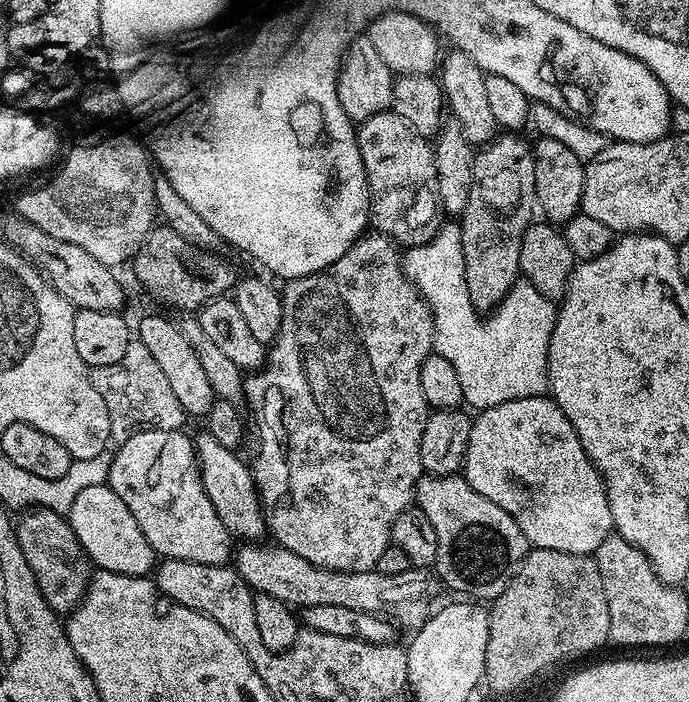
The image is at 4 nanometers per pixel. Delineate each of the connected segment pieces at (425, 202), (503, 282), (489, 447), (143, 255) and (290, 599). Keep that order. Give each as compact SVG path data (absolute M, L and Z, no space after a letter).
M389 110L359 121L356 141L368 175L371 227L405 249L432 240L440 230L442 209L429 137L418 135L397 112Z
M515 131L498 134L472 157L468 197L458 223L466 266L466 290L477 310L495 308L520 276L518 250L522 246L522 234L533 219L536 203L532 148L520 136Z
M547 395L518 398L510 402L502 402L498 406L490 406L483 409L472 422L470 442L466 446L462 475L469 486L474 490L478 490L478 494L482 494L482 498L490 498L490 502L498 502L498 506L502 506L502 510L506 510L506 514L514 517L522 530L522 534L526 534L528 543L533 548L562 550L570 554L587 556L595 553L596 547L613 531L612 515L610 514L610 506L608 505L608 490L604 487L604 480L600 476L600 472L590 462L586 450L582 450L582 442L578 438L574 426L566 418L566 414L562 414L562 410L556 404L556 401Z
M163 226L153 227L148 233L148 237L138 246L136 255L130 261L130 269L136 275L136 280L144 288L149 288L160 300L165 300L168 304L173 304L176 308L181 308L181 313L196 314L205 304L218 297L231 293L238 279L238 274L228 268L228 264L220 256L215 256L215 251L199 249L192 246L182 238L182 234L174 234L174 230Z
M264 542L241 544L244 545L241 548L239 545L234 552L234 567L253 593L265 592L296 610L310 606L346 606L356 612L373 612L375 616L390 618L401 629L417 630L429 620L433 577L425 569L413 566L406 570L406 574L393 576L375 570L335 572L314 566L314 562L306 562L306 558L298 558L298 554L279 546L267 548Z

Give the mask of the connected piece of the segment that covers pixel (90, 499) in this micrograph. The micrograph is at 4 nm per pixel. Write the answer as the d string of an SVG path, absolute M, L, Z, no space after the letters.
M107 483L83 489L74 498L68 521L89 561L101 571L145 576L155 569L158 560L156 553L122 498Z

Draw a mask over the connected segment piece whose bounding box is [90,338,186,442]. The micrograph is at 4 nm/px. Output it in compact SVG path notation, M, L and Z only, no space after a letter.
M138 338L126 346L126 354L122 354L122 358L114 362L114 366L98 366L91 369L90 375L94 390L102 394L102 402L106 402L106 411L110 413L113 441L123 442L146 430L175 432L185 427L186 414L182 410L182 402L178 402L178 397L169 380L163 376L157 360Z

